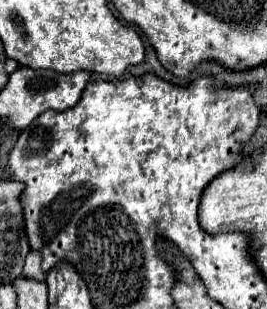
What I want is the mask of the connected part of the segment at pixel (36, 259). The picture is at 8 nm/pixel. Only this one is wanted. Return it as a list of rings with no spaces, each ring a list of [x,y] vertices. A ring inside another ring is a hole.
[[[30,251],[26,257],[26,265],[24,265],[24,277],[32,277],[36,281],[44,281],[46,273],[42,271],[42,257],[40,251]]]

